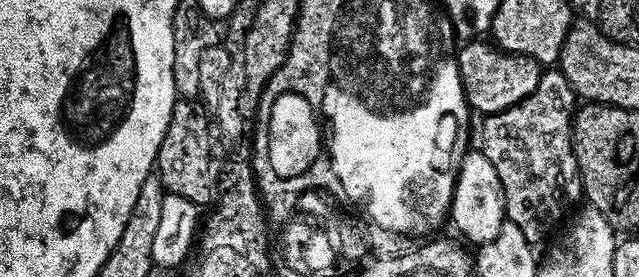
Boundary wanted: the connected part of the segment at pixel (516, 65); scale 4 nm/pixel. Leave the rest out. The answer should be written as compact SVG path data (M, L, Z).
M468 40L459 47L456 63L462 80L464 98L469 107L476 110L480 116L489 114L500 114L503 110L509 110L516 106L526 96L530 96L538 88L538 80L542 73L540 63L534 61L530 56L511 54L501 50L499 46L491 41Z

